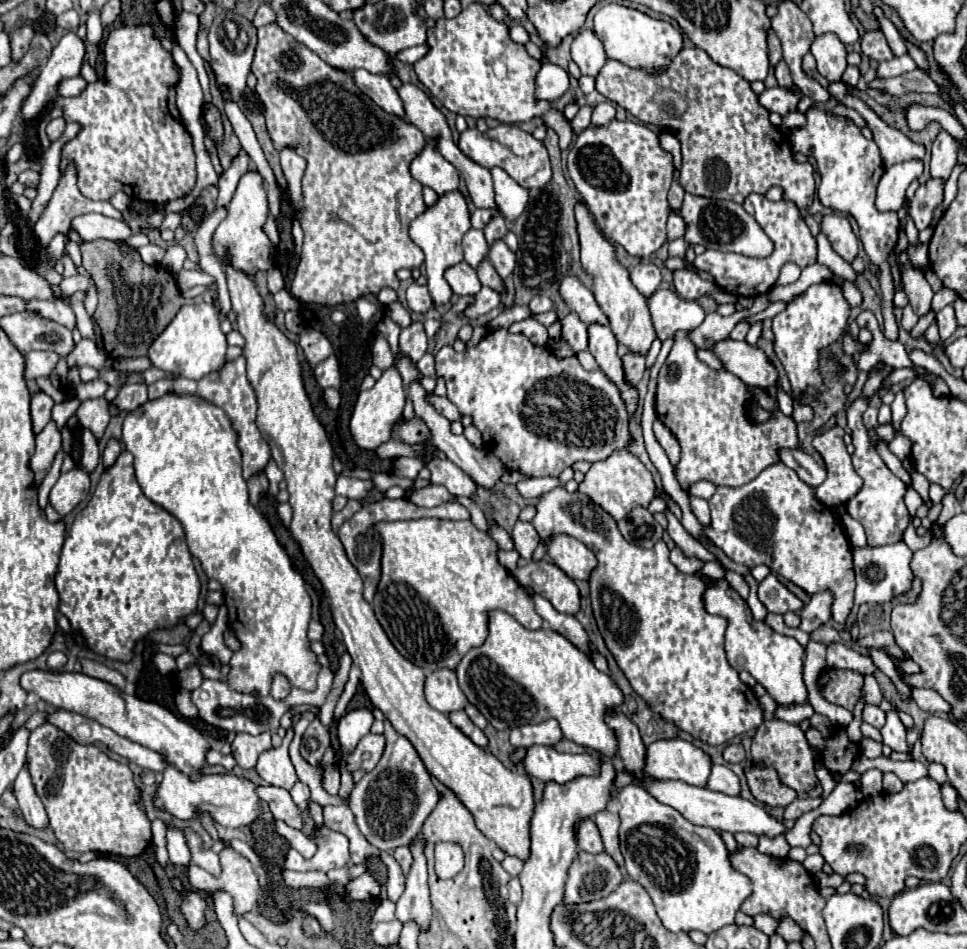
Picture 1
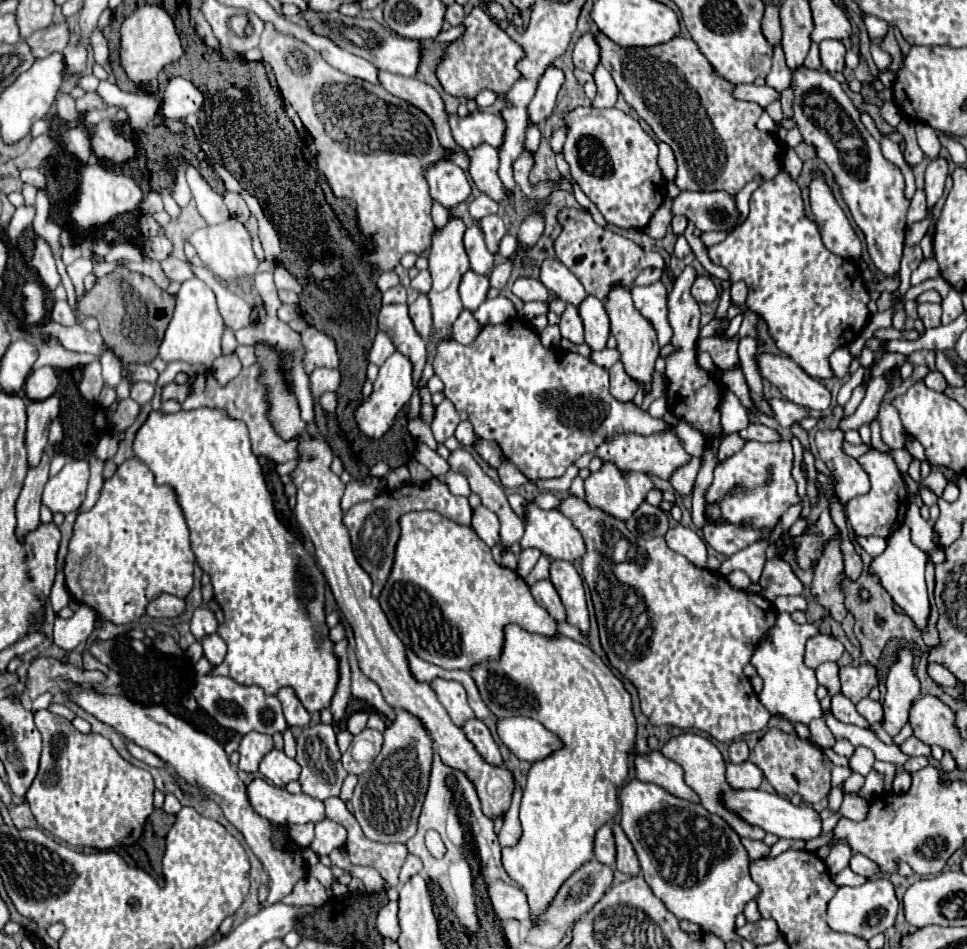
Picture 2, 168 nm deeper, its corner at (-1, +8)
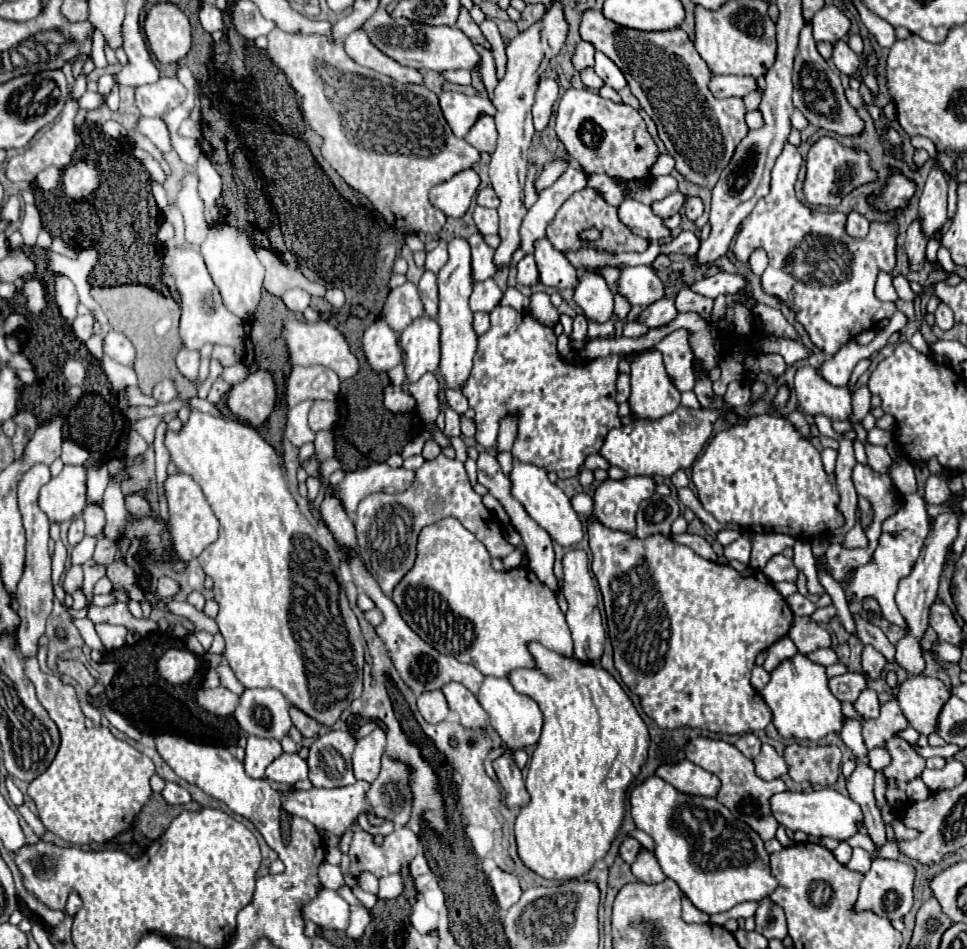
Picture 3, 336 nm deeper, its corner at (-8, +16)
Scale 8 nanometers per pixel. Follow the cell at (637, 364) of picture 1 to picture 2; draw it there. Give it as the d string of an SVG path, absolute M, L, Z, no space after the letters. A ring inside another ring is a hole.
M621 362L613 364L609 368L611 374L611 386L609 392L619 400L619 402L629 402L633 400L633 396L637 394L637 384L633 384L633 380L629 380L629 376L625 376L625 370L621 368Z

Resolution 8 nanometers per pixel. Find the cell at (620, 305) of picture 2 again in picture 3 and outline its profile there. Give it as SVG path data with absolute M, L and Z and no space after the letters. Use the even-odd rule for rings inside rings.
M658 350L636 352L630 360L630 370L632 370L630 372L632 376L630 406L636 418L662 418L680 406L680 390L670 382L662 362L662 354Z

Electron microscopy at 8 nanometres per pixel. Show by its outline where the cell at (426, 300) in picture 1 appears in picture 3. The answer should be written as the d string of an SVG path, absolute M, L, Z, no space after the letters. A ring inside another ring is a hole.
M440 238L438 240L438 246L432 250L432 252L428 252L426 254L426 270L430 270L430 272L434 272L434 274L438 274L440 272L440 268L446 264L446 260L448 260L448 252L446 252L446 240L444 238Z

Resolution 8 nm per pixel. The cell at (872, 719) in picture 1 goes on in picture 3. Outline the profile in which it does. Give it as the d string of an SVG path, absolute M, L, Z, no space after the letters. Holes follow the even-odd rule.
M866 688L860 696L858 696L858 700L856 700L856 704L854 704L854 708L864 716L864 718L876 718L878 714L880 714L880 702L878 702L878 694L874 692L874 690L870 690L870 688Z

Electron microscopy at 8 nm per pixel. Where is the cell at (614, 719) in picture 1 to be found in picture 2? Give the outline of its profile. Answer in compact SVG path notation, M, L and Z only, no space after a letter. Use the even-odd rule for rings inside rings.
M649 752L641 758L633 758L637 778L641 782L651 782L667 790L669 794L689 800L689 802L699 802L699 796L693 788L685 784L683 778L683 768L675 764L673 760L665 758L661 752Z

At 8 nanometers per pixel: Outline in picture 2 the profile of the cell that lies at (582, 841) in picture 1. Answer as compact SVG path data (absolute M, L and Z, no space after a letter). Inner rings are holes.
M605 824L599 828L597 832L597 840L595 840L595 858L601 864L607 866L615 866L615 838L613 838L613 830L611 824Z

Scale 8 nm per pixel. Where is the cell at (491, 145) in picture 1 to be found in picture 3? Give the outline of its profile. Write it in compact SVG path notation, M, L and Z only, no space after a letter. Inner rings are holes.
M446 90L440 94L440 106L442 106L448 126L458 138L464 138L480 116L496 114L496 108L490 98L466 96L466 94L452 92L452 90Z

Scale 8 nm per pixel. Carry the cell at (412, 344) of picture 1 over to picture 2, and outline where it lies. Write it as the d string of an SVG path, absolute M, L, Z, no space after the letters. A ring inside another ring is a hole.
M419 294L419 298L409 304L409 316L421 336L429 336L429 316L431 316L431 306L427 294Z

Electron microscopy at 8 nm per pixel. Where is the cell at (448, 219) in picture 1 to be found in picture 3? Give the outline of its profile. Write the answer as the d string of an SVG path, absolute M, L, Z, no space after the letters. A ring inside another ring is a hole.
M452 238L448 242L448 262L438 272L438 290L440 290L440 310L436 322L440 324L440 346L442 360L438 374L444 378L446 388L458 388L466 382L472 370L472 358L476 354L476 332L472 330L472 310L468 306L468 296L472 292L472 258L466 238Z

